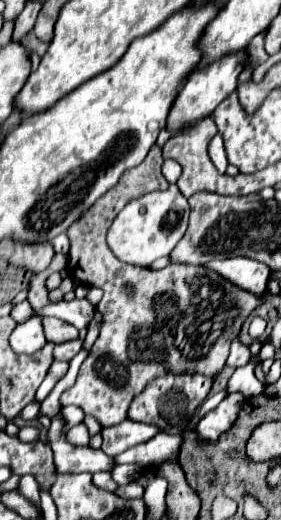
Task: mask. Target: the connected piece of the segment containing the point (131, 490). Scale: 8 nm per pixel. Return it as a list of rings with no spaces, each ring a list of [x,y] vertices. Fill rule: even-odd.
[[[136,482],[118,488],[118,496],[122,496],[122,498],[140,498],[142,492],[144,492],[144,488],[140,484],[136,484]]]

